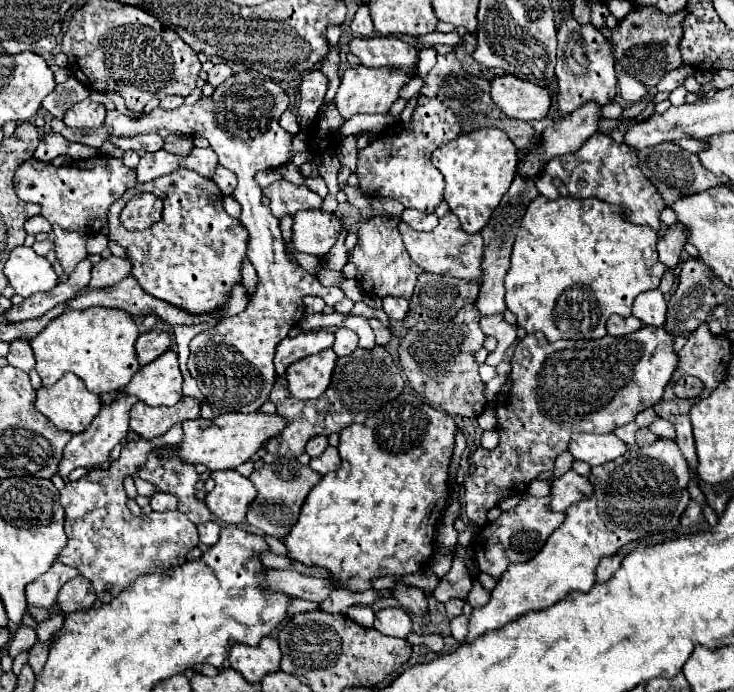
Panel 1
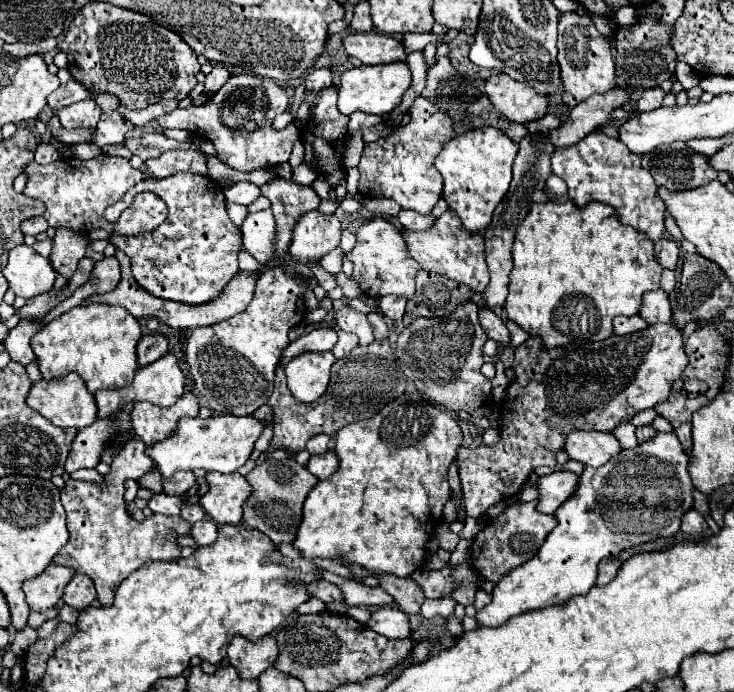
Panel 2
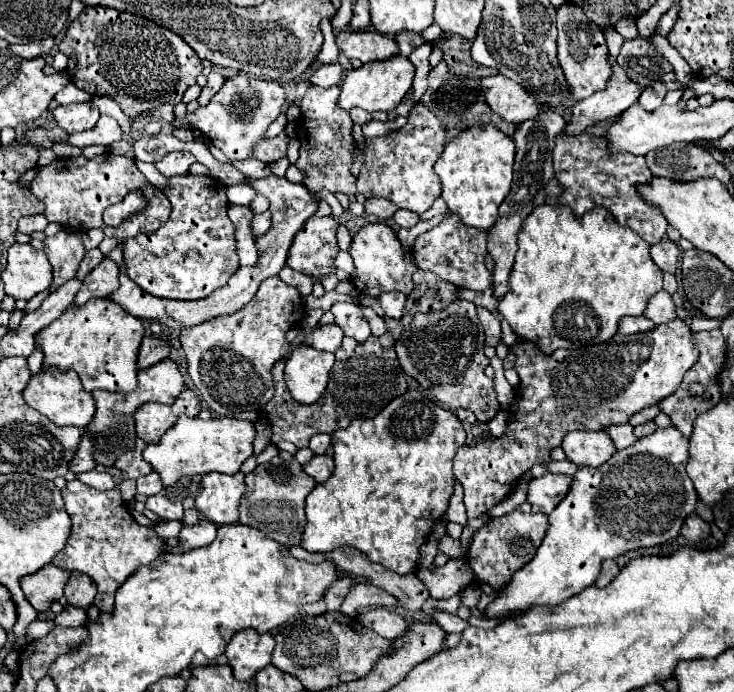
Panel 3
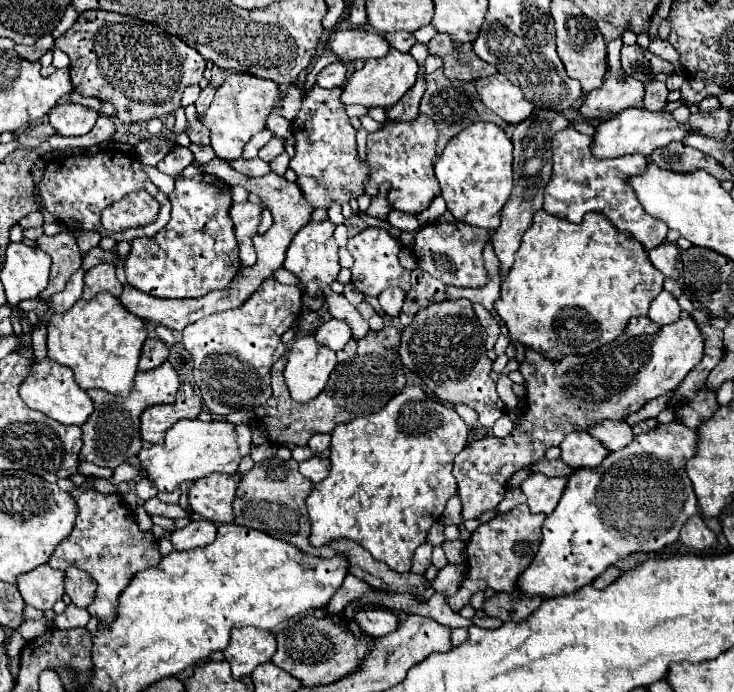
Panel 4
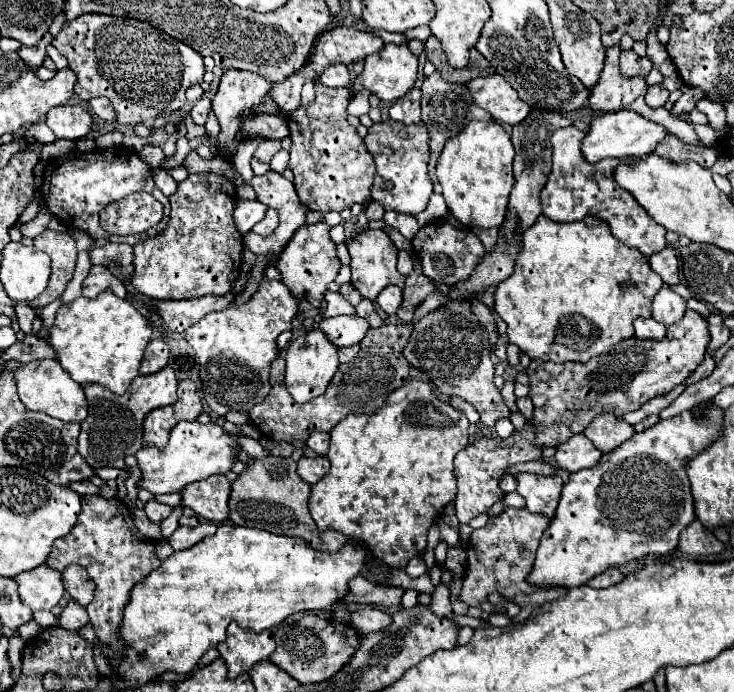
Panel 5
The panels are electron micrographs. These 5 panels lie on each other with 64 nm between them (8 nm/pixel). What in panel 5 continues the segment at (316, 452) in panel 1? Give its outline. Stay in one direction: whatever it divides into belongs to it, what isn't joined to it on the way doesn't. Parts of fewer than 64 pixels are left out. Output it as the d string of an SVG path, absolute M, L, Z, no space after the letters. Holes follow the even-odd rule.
M312 432L312 436L306 440L306 444L316 452L316 454L326 454L330 446L330 434L328 432Z

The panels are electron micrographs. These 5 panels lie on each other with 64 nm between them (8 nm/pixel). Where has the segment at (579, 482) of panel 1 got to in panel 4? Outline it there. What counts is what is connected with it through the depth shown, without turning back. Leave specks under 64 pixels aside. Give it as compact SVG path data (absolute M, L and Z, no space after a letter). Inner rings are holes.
M530 474L522 484L522 492L526 494L528 498L528 506L530 506L530 512L538 514L538 512L544 512L544 514L552 514L560 496L562 496L562 490L566 486L566 478L564 476L558 476L558 478L548 478L544 474Z

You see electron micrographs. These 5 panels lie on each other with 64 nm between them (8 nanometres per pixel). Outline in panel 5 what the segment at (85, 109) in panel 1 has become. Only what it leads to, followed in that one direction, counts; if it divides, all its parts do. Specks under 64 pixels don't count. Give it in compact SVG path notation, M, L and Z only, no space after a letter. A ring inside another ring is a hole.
M74 104L52 108L46 114L48 128L56 134L56 138L64 138L64 140L78 140L86 136L92 128L92 122L94 122L92 116L82 106L74 106Z

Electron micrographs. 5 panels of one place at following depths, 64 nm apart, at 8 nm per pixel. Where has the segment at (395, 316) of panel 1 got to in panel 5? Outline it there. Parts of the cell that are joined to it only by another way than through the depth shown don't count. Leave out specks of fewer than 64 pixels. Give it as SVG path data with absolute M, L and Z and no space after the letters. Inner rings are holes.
M388 286L388 288L384 288L384 290L380 292L380 296L376 298L376 302L378 302L378 306L380 306L388 316L392 316L392 314L398 310L400 302L402 302L402 290L400 290L398 286Z

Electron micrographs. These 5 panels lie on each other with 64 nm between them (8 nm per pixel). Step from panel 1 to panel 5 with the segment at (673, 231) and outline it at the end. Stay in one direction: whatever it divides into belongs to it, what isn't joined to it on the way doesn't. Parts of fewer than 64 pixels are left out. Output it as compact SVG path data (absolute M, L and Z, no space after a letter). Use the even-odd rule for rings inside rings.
M666 246L664 250L656 252L656 256L648 258L650 268L664 280L666 286L676 286L678 284L678 258L674 248Z

